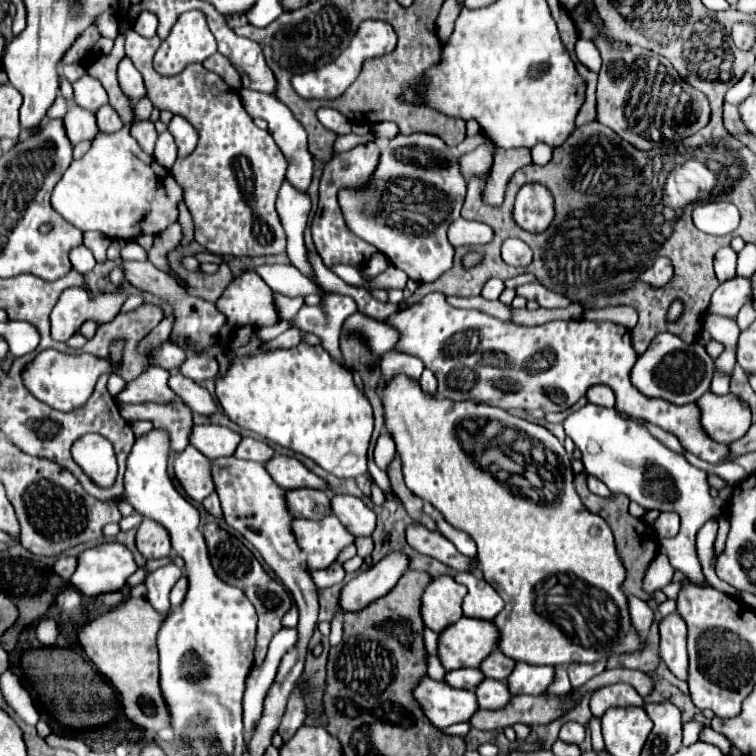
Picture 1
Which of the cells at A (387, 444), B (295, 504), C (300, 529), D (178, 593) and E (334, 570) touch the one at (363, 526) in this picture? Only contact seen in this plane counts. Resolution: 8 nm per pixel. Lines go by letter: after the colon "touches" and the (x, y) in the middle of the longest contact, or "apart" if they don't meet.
A: apart
B: touches (329, 504)
C: touches (342, 524)
D: apart
E: apart

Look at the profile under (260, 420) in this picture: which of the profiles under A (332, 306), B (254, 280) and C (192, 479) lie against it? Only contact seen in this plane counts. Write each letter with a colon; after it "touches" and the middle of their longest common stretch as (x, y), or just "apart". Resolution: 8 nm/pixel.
A: touches (332, 358)
B: touches (245, 326)
C: apart

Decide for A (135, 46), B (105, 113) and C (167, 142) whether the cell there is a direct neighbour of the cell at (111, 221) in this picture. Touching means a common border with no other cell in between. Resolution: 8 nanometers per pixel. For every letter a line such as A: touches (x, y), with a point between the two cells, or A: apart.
A: touches (177, 183)
B: touches (112, 132)
C: touches (159, 163)

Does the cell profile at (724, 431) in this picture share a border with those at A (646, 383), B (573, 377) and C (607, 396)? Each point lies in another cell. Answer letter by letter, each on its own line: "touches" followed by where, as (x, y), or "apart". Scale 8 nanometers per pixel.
A: touches (701, 395)
B: touches (704, 429)
C: apart

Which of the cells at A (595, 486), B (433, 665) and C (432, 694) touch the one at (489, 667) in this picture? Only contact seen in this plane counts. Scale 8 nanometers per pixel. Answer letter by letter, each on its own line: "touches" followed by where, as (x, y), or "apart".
A: apart
B: apart
C: apart

